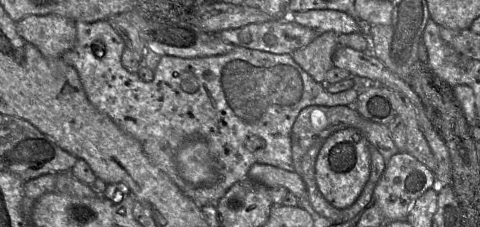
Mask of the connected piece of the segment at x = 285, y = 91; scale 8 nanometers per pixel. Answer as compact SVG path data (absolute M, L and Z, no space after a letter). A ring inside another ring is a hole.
M106 20L93 23L76 22L76 34L75 46L61 57L77 71L89 102L107 115L123 132L139 141L150 162L200 207L216 205L235 183L248 178L250 168L256 163L295 171L291 133L300 112L315 105L353 106L359 95L355 88L336 94L329 93L325 84L316 82L295 62L291 54L272 54L239 46L218 56L190 59L161 56L153 80L145 82L122 65L121 57L126 48L124 41ZM97 42L104 45L104 54L101 57L94 52ZM191 138L203 139L217 164L219 179L210 186L192 186L179 173L177 152Z

